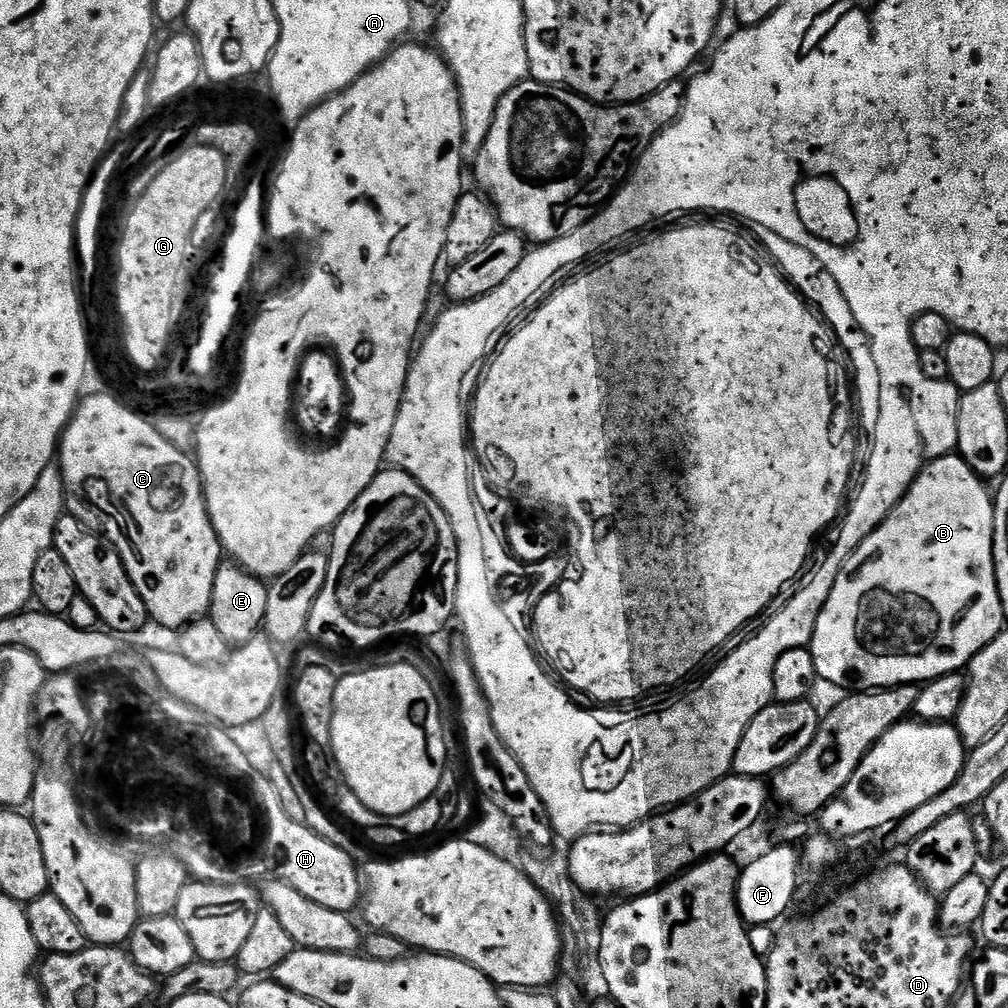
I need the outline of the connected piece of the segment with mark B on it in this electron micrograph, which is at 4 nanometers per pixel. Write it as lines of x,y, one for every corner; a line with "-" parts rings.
949,454
929,460
924,469
918,474
918,478
910,486
910,490
890,510
890,514
846,558
846,562
840,568
838,582
834,582
834,590
830,590
830,598
826,598
826,606
822,606
822,614
818,614
818,622
814,626
812,635
812,657
816,667
816,675
821,681
833,684
836,688
848,688
844,690
875,690
877,688
897,688
899,684
923,685
925,682
938,678
942,674
960,672
967,669
973,658
980,653
994,638
998,638
1000,632
1005,631
1006,613
1002,610
1002,598
996,581
996,559
994,558
994,526
996,525
996,505
993,493
983,479
976,475
966,461
959,454

